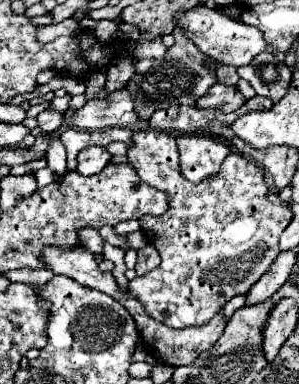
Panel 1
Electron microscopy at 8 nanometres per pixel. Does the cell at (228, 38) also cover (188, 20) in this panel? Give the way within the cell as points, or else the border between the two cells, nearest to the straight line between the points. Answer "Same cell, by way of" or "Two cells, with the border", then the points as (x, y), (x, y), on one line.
Same cell, by way of (213, 17)

